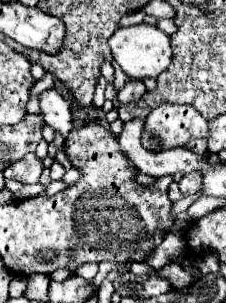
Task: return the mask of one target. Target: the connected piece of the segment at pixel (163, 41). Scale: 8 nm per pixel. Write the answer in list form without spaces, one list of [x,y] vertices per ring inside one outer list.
[[[149,24],[117,28],[115,34],[109,38],[109,46],[111,46],[111,54],[113,54],[115,62],[121,66],[121,70],[129,78],[137,78],[137,80],[157,78],[163,70],[167,70],[167,66],[171,64],[171,56],[173,56],[169,36],[163,34],[157,26],[149,26]]]

